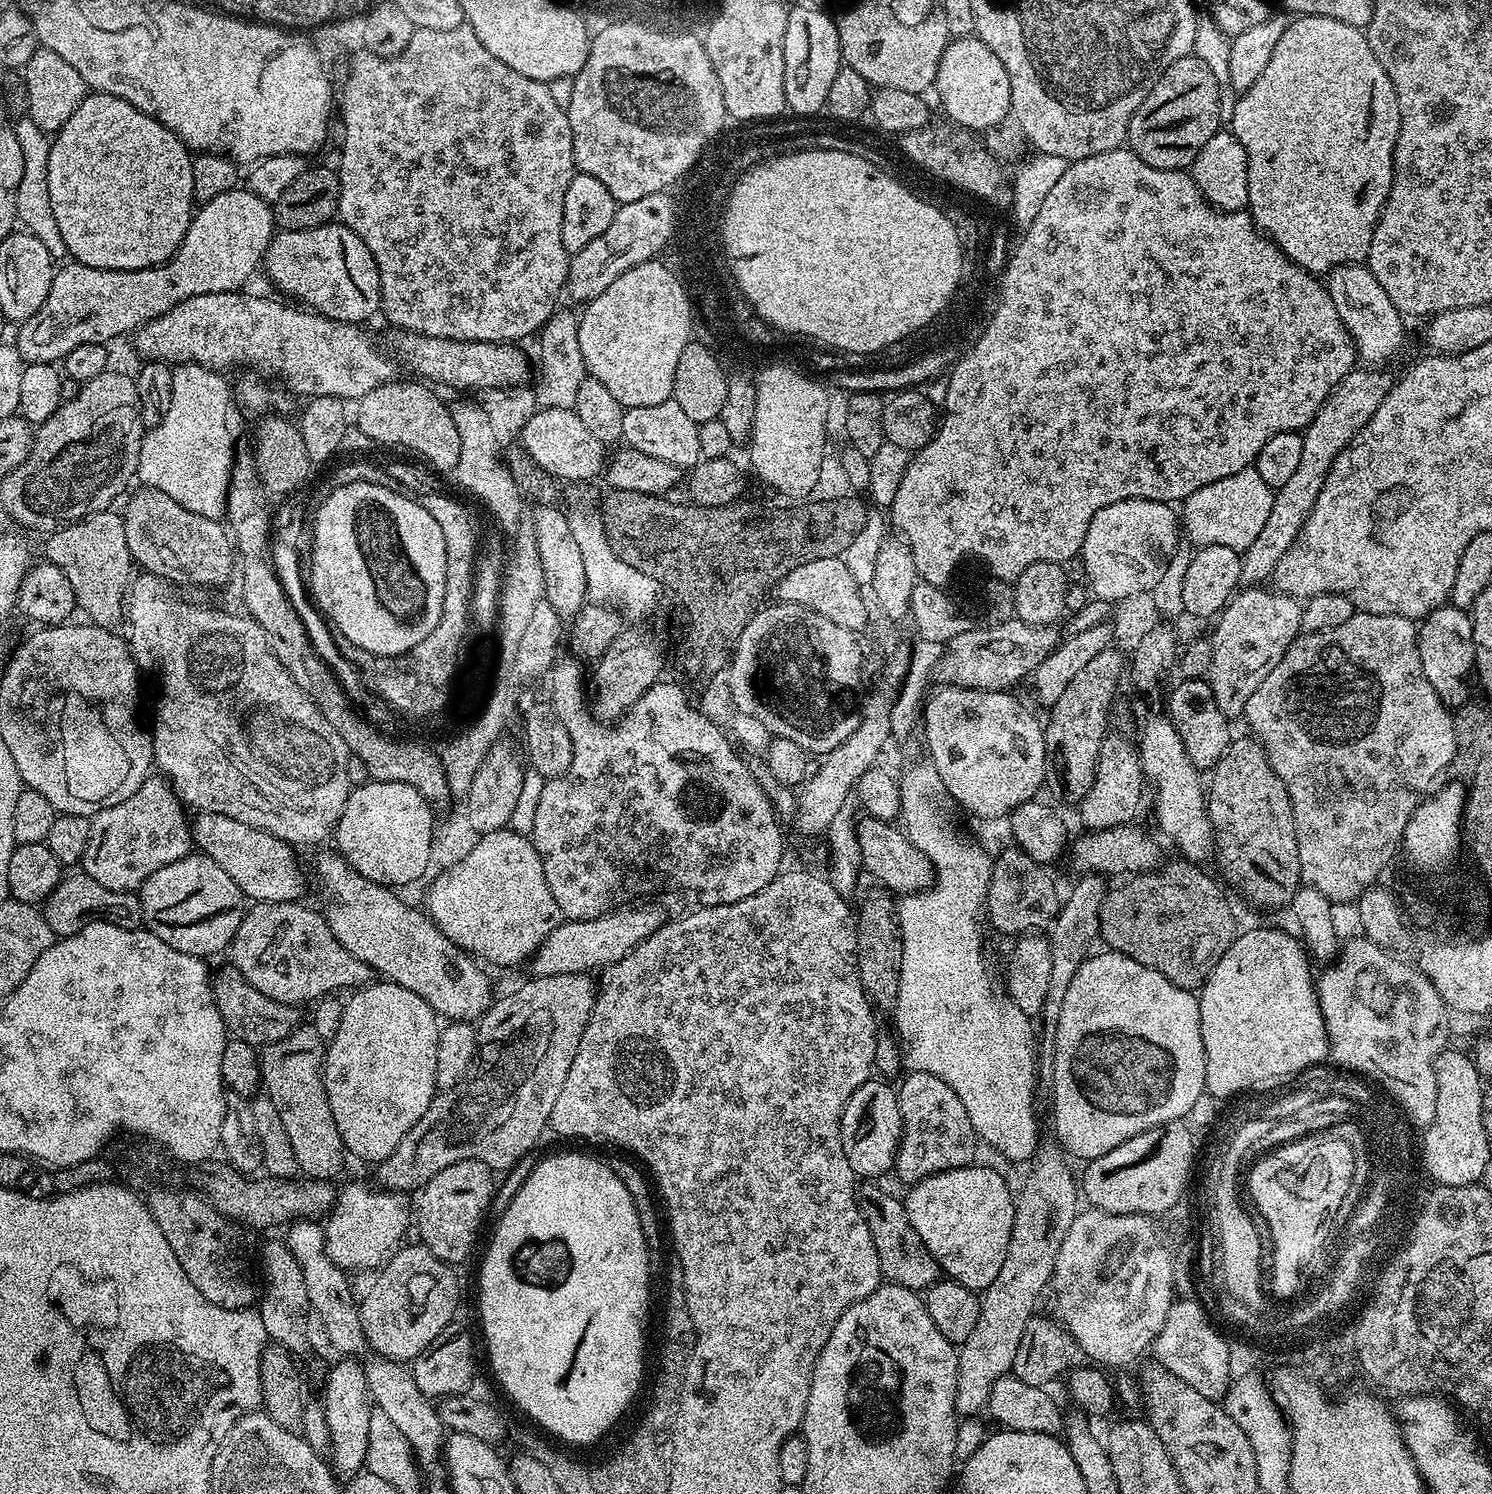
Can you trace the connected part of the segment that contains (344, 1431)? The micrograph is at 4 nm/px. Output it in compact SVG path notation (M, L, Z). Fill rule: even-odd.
M340 1358L324 1380L324 1413L330 1430L330 1465L337 1477L351 1478L368 1462L370 1418L374 1411L372 1396L368 1392L364 1365L356 1358Z

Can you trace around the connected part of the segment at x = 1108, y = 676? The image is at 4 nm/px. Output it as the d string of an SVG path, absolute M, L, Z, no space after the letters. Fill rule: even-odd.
M1116 646L1108 647L1093 659L1073 679L1069 686L1058 697L1058 702L1047 709L1048 724L1043 725L1044 745L1046 746L1046 766L1044 767L1044 784L1046 792L1053 796L1053 801L1061 800L1064 804L1079 805L1082 798L1094 786L1094 774L1098 766L1098 758L1102 750L1102 742L1109 735L1108 711L1116 700L1116 691L1120 688L1120 675L1126 672L1126 656L1116 649Z

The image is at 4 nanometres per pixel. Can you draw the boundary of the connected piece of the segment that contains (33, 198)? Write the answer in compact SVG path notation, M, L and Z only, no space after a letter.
M27 116L19 117L14 124L15 136L22 151L23 174L15 195L17 221L29 232L32 232L42 246L50 251L54 260L65 259L67 252L58 224L54 221L54 212L50 207L49 192L49 150L51 139L47 133Z

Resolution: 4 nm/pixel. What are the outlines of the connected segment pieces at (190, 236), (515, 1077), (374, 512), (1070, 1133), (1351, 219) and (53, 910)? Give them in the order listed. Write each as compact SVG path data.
M237 186L203 201L193 211L192 221L182 238L180 248L158 268L142 270L106 270L85 264L68 262L64 269L57 271L52 278L50 294L46 302L29 320L23 321L16 332L14 345L24 362L29 364L56 364L63 361L70 350L86 342L108 344L119 336L135 333L143 324L169 312L178 302L198 294L218 294L238 292L244 283L261 267L267 247L277 231L276 220L272 216L272 204L258 198L246 186Z
M579 972L578 974L532 976L528 978L525 984L518 985L513 992L506 993L501 1000L500 997L493 999L487 1012L480 1017L475 1025L476 1053L472 1059L472 1065L468 1067L464 1077L453 1088L437 1091L435 1098L433 1098L426 1110L426 1114L422 1114L422 1118L418 1118L418 1122L414 1122L410 1134L406 1134L406 1138L402 1138L402 1142L398 1142L394 1154L390 1154L385 1160L379 1161L375 1165L375 1183L394 1192L409 1194L408 1192L413 1191L412 1193L415 1193L423 1184L430 1182L430 1178L434 1178L434 1174L438 1174L438 1170L446 1170L446 1166L454 1166L454 1162L477 1160L478 1162L484 1162L496 1174L507 1173L504 1172L507 1168L514 1167L539 1142L544 1128L546 1132L546 1129L549 1127L552 1111L554 1110L554 1102L558 1102L558 1094L562 1094L562 1086L566 1086L566 1074L570 1074L570 1066L574 1062L574 1054L578 1050L578 1042L582 1038L582 1030L586 1030L586 1022L590 1022L590 1014L594 1010L597 991L597 981L591 975Z
M365 480L350 482L346 486L338 486L337 488L331 489L327 495L328 497L326 497L321 504L319 501L318 507L314 512L314 519L310 524L310 531L312 533L312 543L310 545L310 595L312 599L316 601L320 611L323 612L325 617L330 621L333 629L342 631L348 638L350 638L351 642L362 647L363 650L369 651L373 656L396 656L406 654L407 652L414 650L416 646L422 643L422 641L425 640L425 638L427 638L434 629L436 629L440 619L442 618L442 604L446 598L446 538L442 538L442 526L438 526L438 522L434 522L434 517L431 516L430 510L426 510L420 504L419 499L413 498L412 496L403 496L394 490L390 490L386 486L374 486Z
M1103 951L1084 959L1066 989L1066 998L1062 998L1054 1078L1050 1081L1055 1139L1069 1157L1077 1156L1081 1162L1102 1158L1114 1146L1122 1146L1122 1142L1146 1130L1187 1117L1206 1092L1199 999L1189 989L1171 984L1158 970L1142 966L1142 962L1134 962L1120 952Z
M1297 15L1293 20L1296 21L1293 24L1289 23L1284 29L1282 38L1278 38L1278 46L1274 46L1274 54L1270 54L1270 62L1266 62L1266 70L1262 70L1258 82L1254 82L1254 86L1250 86L1250 90L1243 92L1235 101L1230 119L1230 131L1238 138L1238 142L1242 142L1242 150L1246 150L1250 182L1247 211L1256 227L1269 240L1273 240L1282 250L1282 254L1286 254L1286 258L1293 260L1299 268L1304 268L1313 274L1327 274L1343 264L1359 264L1368 259L1370 238L1374 234L1374 226L1378 222L1380 212L1384 209L1384 203L1388 201L1392 185L1394 146L1398 142L1400 111L1394 86L1386 70L1382 70L1382 62L1374 58L1374 50L1370 50L1368 37L1361 29L1346 22L1338 22L1338 18L1325 16Z
M76 870L73 876L65 875L56 889L42 904L42 911L50 930L57 937L78 934L82 926L95 920L105 920L123 928L139 928L144 924L142 902L136 892L115 892L106 890L99 882L94 882L83 870Z

